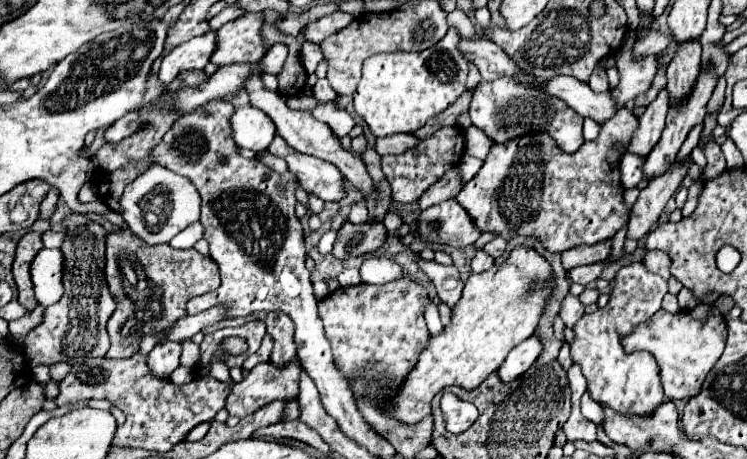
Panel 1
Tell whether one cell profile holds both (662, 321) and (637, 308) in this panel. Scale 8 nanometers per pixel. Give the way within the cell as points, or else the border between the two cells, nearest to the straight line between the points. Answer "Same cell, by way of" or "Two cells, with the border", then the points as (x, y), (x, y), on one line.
Two cells, with the border (662, 308), (657, 313), (654, 313), (650, 319), (642, 321), (631, 333), (623, 336), (622, 345)

